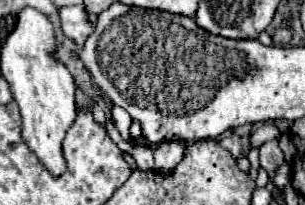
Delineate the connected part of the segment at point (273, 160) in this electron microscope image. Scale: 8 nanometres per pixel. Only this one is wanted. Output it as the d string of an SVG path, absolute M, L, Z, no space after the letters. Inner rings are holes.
M276 139L270 141L270 143L264 143L264 145L260 147L260 165L268 171L270 177L274 177L276 169L278 169L282 163L284 163L284 155L282 155L282 151L280 151Z

